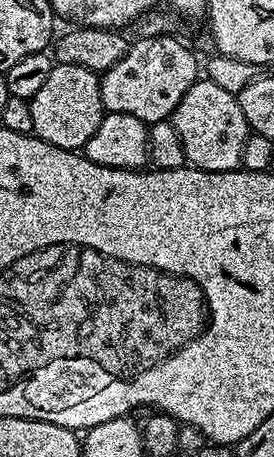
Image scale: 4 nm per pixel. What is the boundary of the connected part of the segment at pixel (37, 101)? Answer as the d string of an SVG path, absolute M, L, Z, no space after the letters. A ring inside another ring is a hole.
M55 63L49 78L33 98L30 99L33 109L33 134L35 138L49 145L57 145L57 149L79 151L97 133L97 125L101 125L105 108L101 101L100 76L89 69L81 69L81 65L65 65Z

